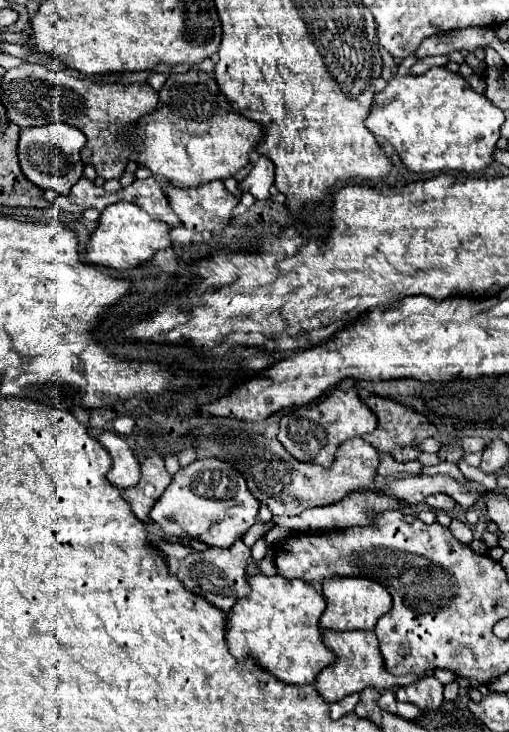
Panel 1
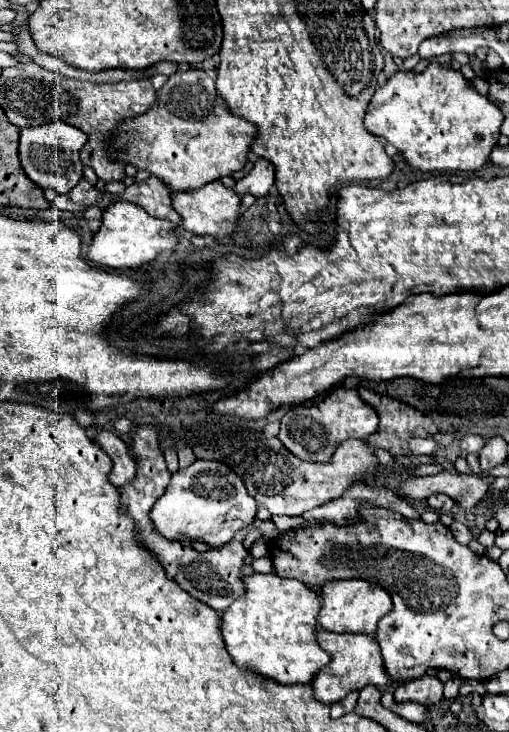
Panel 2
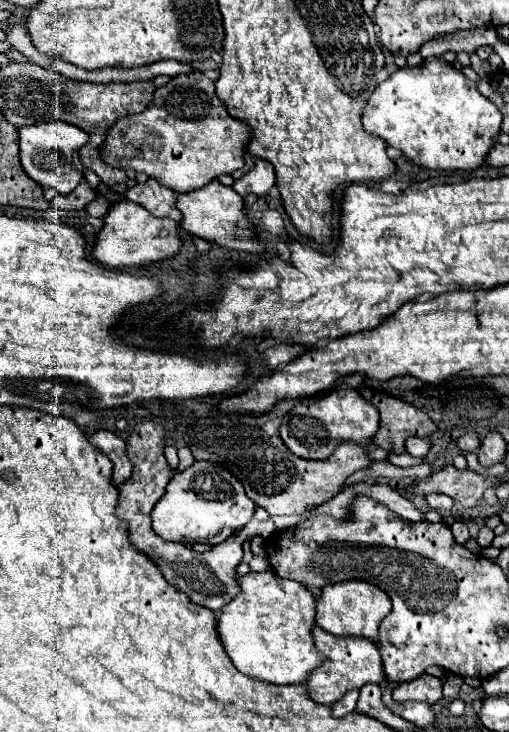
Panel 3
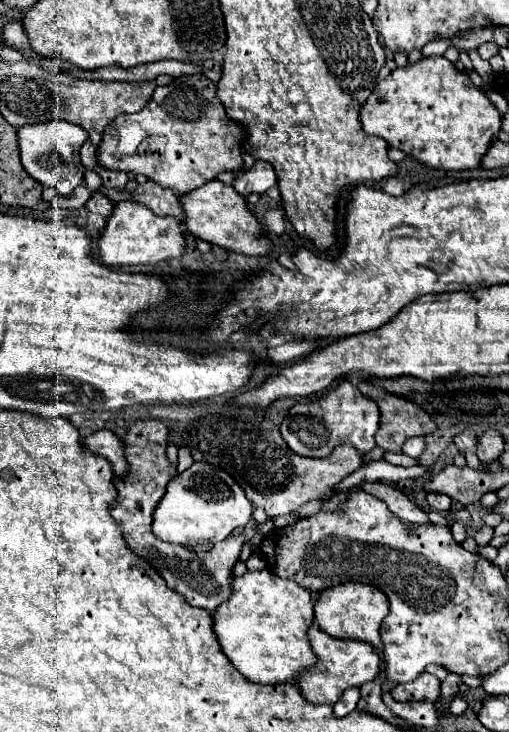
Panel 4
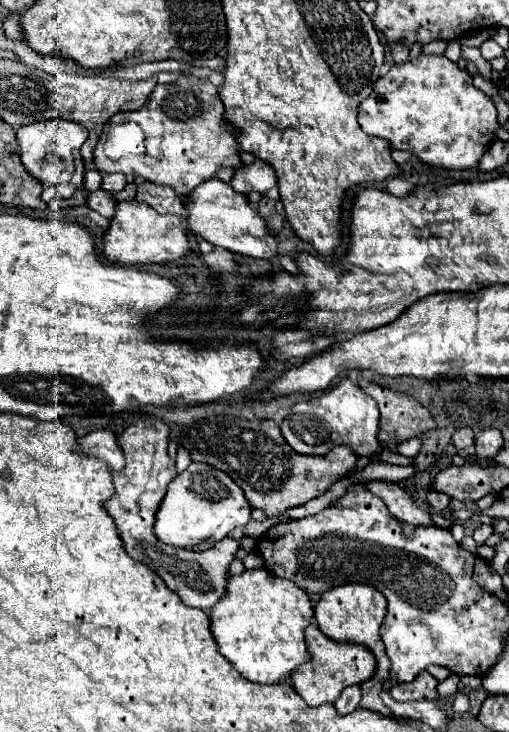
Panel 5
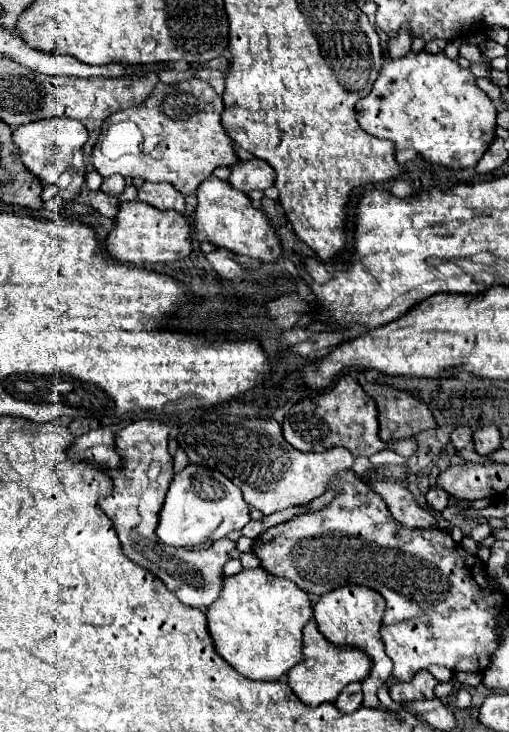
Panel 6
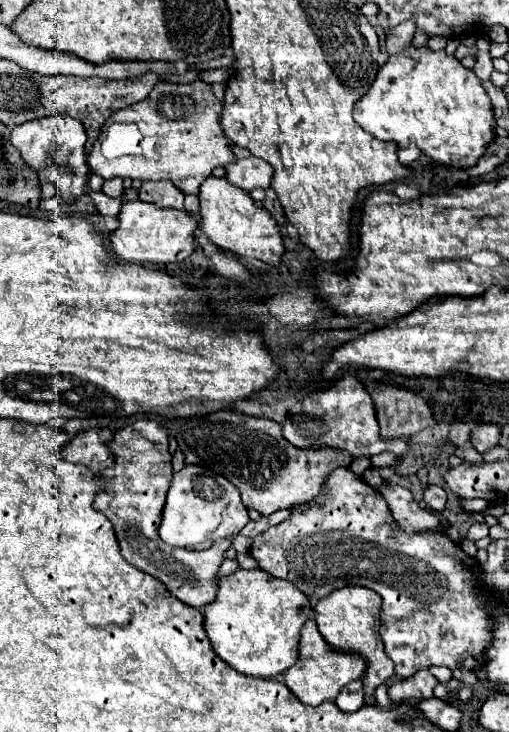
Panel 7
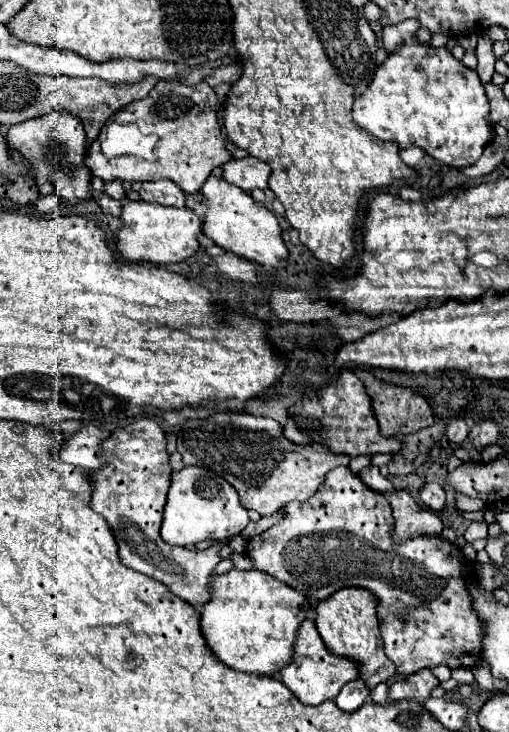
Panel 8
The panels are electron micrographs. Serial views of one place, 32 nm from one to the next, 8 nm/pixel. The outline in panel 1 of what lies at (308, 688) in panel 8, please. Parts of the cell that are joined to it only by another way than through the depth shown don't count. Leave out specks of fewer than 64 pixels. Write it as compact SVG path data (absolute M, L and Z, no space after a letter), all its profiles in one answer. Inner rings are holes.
M350 630L350 632L324 632L324 644L336 652L336 662L320 672L316 678L316 690L326 702L342 700L348 694L362 692L364 688L376 688L376 690L390 690L390 688L400 688L408 686L410 682L418 682L420 678L426 678L426 674L406 674L406 676L394 676L386 670L380 648L378 648L378 638L374 632L368 630Z

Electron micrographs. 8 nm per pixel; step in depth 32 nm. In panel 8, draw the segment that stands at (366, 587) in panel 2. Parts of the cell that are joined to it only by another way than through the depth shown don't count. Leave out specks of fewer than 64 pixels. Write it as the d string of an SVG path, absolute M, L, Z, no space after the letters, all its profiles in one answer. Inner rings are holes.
M342 588L328 598L320 600L316 606L316 626L330 652L338 656L356 658L362 662L360 678L366 682L366 688L372 690L380 682L388 682L394 676L394 662L384 654L382 638L378 630L378 598L366 588Z

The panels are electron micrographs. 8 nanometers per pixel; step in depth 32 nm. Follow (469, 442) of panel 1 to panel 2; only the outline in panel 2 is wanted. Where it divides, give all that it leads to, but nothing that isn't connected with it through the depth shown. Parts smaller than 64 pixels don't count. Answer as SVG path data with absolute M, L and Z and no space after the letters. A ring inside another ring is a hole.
M464 436L462 440L460 440L460 448L468 454L468 452L478 452L478 450L482 450L484 448L484 438L480 438L480 436Z

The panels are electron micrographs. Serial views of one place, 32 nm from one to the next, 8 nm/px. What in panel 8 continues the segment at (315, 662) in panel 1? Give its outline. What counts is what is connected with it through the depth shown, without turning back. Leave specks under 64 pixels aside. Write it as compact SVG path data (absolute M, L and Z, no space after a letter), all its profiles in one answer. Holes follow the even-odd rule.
M230 570L212 578L214 596L202 606L202 632L210 650L232 670L276 676L294 658L300 624L306 620L310 602L292 586L260 570Z

